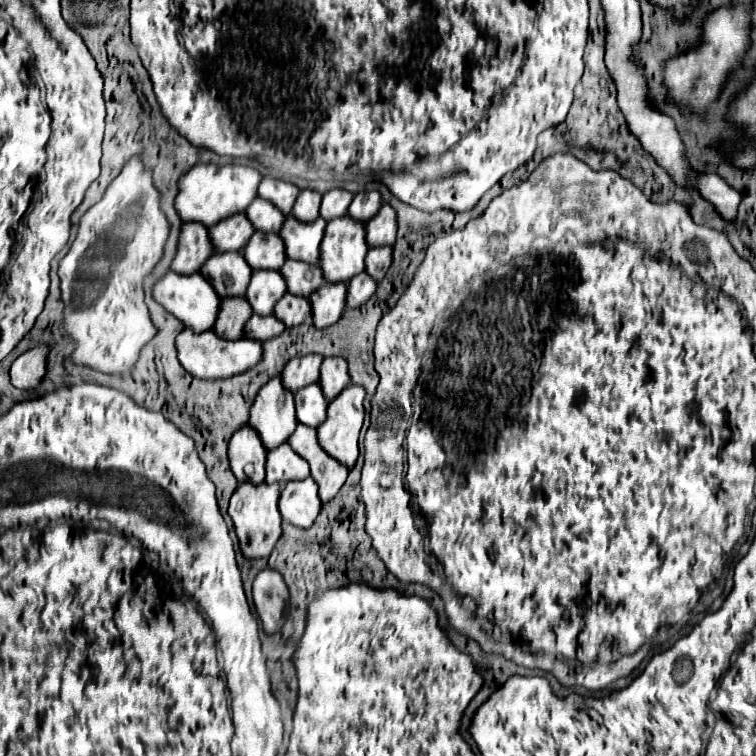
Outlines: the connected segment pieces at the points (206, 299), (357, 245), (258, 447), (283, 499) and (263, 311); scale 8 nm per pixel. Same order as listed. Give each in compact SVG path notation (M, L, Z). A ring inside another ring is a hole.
M167 272L159 282L153 284L151 294L153 294L153 300L159 302L177 320L181 320L185 328L191 328L193 332L205 332L205 330L213 328L221 300L219 300L217 292L213 290L213 286L199 272L195 272L191 276Z
M351 216L327 222L321 240L321 270L327 282L347 282L365 270L365 226Z
M245 424L233 434L229 442L229 464L231 464L231 472L239 482L261 484L265 480L265 456L267 456L267 450L259 434L251 426ZM247 464L255 466L255 472L251 478L247 478L243 472Z
M311 478L289 482L281 488L279 512L285 522L297 528L311 528L321 510L317 484Z
M261 270L261 272L253 272L245 298L255 314L269 316L273 312L273 306L281 300L285 292L287 292L285 280L279 272Z

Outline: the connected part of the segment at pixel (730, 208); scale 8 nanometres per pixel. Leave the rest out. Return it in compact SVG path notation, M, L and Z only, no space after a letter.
M705 178L705 196L707 202L715 204L715 212L733 222L737 218L737 206L741 202L741 194L737 194L723 178Z

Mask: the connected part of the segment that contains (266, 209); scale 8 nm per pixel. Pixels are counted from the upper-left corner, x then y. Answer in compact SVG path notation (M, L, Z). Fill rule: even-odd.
M253 200L253 204L249 204L249 208L245 210L247 220L253 224L255 230L259 232L279 232L281 224L285 220L285 216L267 200Z

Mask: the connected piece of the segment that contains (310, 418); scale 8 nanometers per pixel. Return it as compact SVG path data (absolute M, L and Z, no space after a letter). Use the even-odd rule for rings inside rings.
M309 384L295 392L295 412L297 420L309 428L317 428L325 422L327 400L317 384Z

